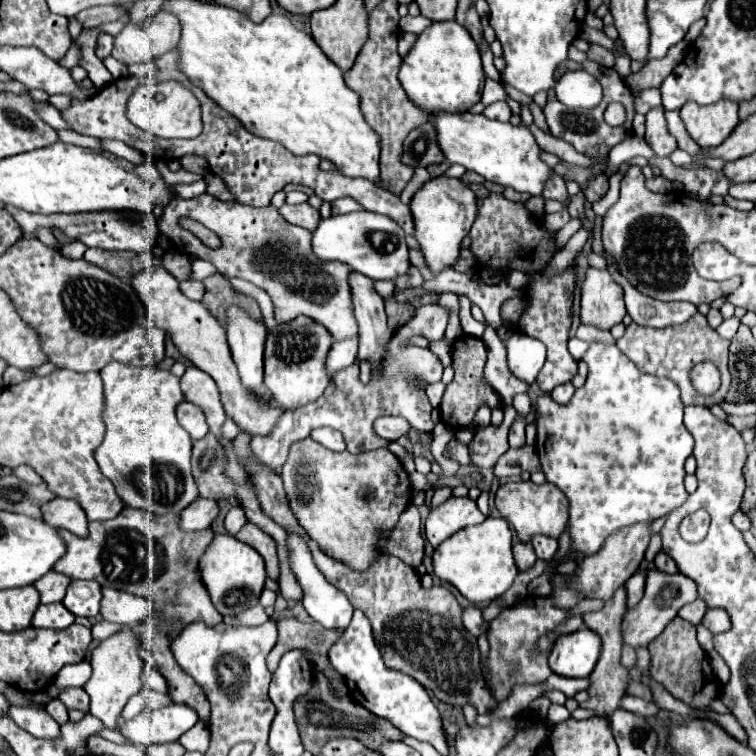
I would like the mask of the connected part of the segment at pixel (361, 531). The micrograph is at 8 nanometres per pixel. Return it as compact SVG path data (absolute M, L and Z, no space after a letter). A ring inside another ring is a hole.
M308 437L306 441L294 443L290 447L290 455L282 467L280 477L284 481L290 507L298 517L298 523L306 529L306 533L320 545L326 555L346 563L356 571L368 569L372 557L380 553L376 547L378 539L388 535L388 531L396 525L400 513L410 505L408 473L398 461L398 457L392 455L388 449L376 449L360 455L350 455L348 451L336 453Z

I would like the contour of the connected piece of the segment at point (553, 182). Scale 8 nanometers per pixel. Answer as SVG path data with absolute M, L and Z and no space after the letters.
M552 171L546 185L544 185L544 191L542 191L542 197L544 199L556 199L556 201L566 201L568 193L566 193L566 185L564 185L564 179Z

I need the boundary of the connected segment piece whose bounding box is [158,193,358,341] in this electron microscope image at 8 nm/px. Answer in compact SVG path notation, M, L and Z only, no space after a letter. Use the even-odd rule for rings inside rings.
M208 193L192 199L174 197L174 201L164 207L162 217L158 219L158 229L178 251L210 261L226 277L246 279L264 289L274 301L276 323L284 325L304 315L328 329L334 341L344 341L358 335L358 323L352 311L348 265L332 261L326 263L324 269L318 269L318 261L312 257L310 249L312 233L284 221L284 217L280 217L272 205L258 209L234 201L220 201ZM178 217L190 217L214 231L220 237L220 249L216 251L206 247L194 233L182 229L178 225Z

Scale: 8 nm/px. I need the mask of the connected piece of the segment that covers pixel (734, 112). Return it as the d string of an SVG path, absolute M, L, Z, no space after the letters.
M720 99L712 105L696 105L688 101L680 109L680 117L690 133L690 137L702 147L718 147L740 123L738 103L732 99Z

